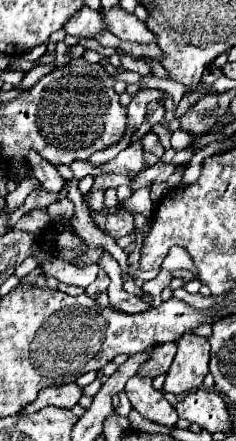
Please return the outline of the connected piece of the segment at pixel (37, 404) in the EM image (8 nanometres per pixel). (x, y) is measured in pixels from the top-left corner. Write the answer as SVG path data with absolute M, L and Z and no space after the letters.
M68 383L68 385L60 385L60 387L50 387L46 391L38 393L38 399L34 403L30 403L30 407L26 407L26 411L22 415L34 413L42 407L54 405L60 409L72 409L82 397L82 387L76 383Z

